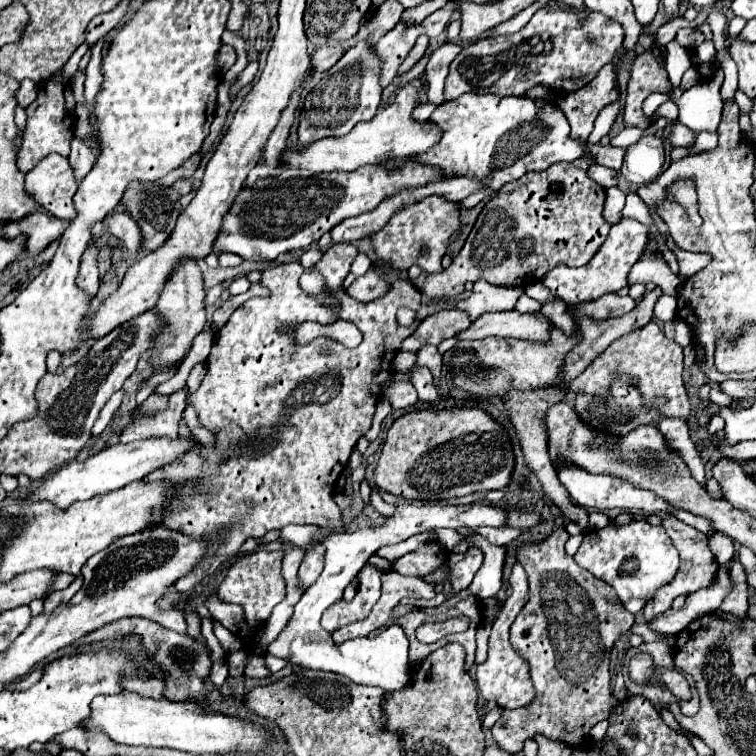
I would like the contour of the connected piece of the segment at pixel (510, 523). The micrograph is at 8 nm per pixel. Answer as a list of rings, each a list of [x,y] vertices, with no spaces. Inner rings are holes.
[[[515,509],[508,510],[508,519],[506,527],[511,528],[529,528],[542,521],[542,515],[538,512],[517,512]]]

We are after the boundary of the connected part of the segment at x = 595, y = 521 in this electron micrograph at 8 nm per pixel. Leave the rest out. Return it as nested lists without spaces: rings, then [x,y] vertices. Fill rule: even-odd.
[[[591,512],[589,522],[591,522],[591,526],[593,526],[595,530],[601,530],[601,528],[611,526],[611,518],[609,518],[609,516],[605,516],[603,512]]]

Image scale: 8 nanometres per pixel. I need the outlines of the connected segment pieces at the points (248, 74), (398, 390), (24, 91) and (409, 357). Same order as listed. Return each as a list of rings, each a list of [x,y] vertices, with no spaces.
[[[251,62],[251,64],[241,72],[241,76],[239,76],[239,80],[235,82],[235,86],[231,86],[231,100],[239,94],[239,90],[241,90],[243,86],[247,86],[249,82],[253,82],[255,74],[257,74],[257,62]]]
[[[393,382],[387,388],[385,398],[389,398],[395,410],[405,410],[417,404],[417,390],[411,386],[411,382]]]
[[[23,80],[23,84],[17,90],[17,102],[19,106],[27,106],[29,102],[33,102],[33,98],[37,96],[37,84],[33,80]]]
[[[399,352],[396,354],[393,365],[397,371],[405,372],[408,371],[416,361],[416,352]]]

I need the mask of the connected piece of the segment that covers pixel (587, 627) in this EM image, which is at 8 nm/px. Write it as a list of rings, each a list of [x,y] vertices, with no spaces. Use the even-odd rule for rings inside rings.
[[[559,528],[541,544],[523,546],[517,554],[529,578],[531,598],[511,626],[511,644],[531,666],[537,698],[525,708],[505,708],[501,720],[491,728],[495,742],[511,754],[521,752],[525,740],[537,734],[571,748],[591,748],[591,728],[607,720],[613,708],[619,706],[609,684],[609,654],[615,640],[633,626],[635,618],[619,604],[609,584],[591,578],[565,552],[567,538],[565,528]],[[555,592],[559,592],[557,606]]]

